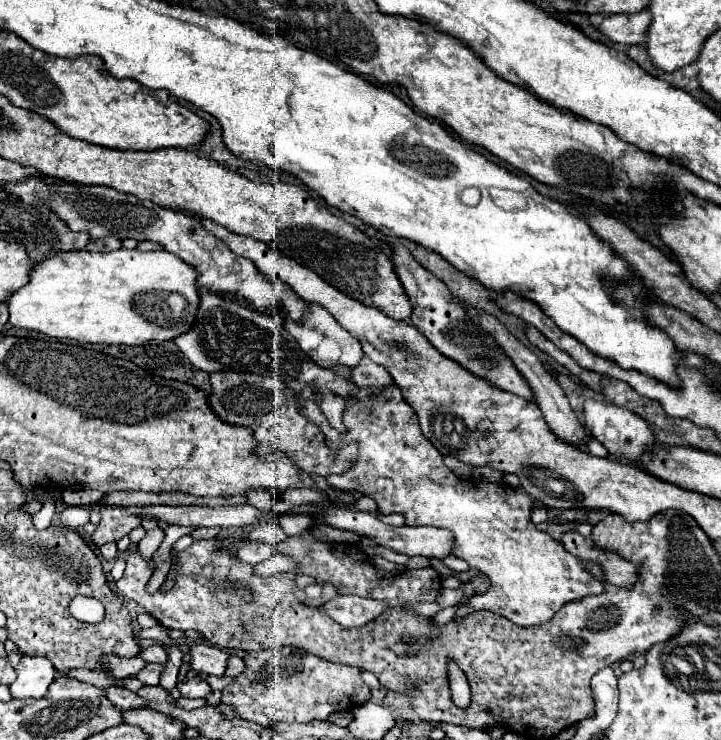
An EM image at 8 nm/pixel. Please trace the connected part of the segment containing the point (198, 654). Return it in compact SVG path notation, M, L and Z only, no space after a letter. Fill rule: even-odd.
M195 644L191 648L191 666L197 672L205 672L205 674L221 678L225 674L227 660L229 660L229 654L215 648L215 646Z

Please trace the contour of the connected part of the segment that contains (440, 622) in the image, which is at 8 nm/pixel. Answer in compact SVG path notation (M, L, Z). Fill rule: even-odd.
M458 606L448 607L440 610L433 618L437 626L443 626L454 619Z

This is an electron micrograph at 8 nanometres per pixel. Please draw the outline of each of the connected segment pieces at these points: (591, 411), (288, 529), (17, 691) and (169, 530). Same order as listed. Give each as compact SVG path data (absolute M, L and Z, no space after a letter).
M587 400L585 402L585 422L589 426L589 430L593 432L593 436L605 444L605 448L611 452L611 454L619 454L625 458L625 462L631 462L631 464L639 464L639 456L643 452L651 452L653 450L653 442L655 442L655 436L653 432L649 430L647 422L633 414L631 410L627 408L619 408L611 402L599 402L599 400Z
M287 512L287 514L279 516L277 522L287 536L301 534L313 526L313 518L309 514L295 514L295 512Z
M23 656L15 666L17 680L11 684L15 698L41 698L51 682L57 680L57 670L45 656Z
M167 526L165 528L165 540L161 542L161 546L159 546L159 554L157 556L169 556L169 548L173 548L173 544L181 538L181 536L185 536L185 534L191 534L195 530L195 526Z

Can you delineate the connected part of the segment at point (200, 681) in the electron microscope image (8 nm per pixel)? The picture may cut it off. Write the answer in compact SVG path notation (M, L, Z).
M197 676L197 678L191 678L191 680L181 680L177 684L177 690L185 698L205 698L211 692L211 688L209 688L209 684L203 676Z

